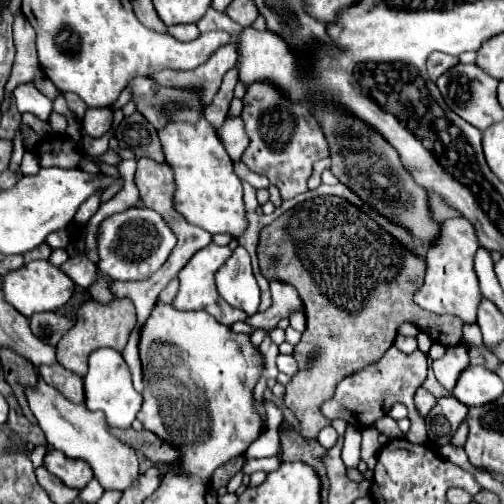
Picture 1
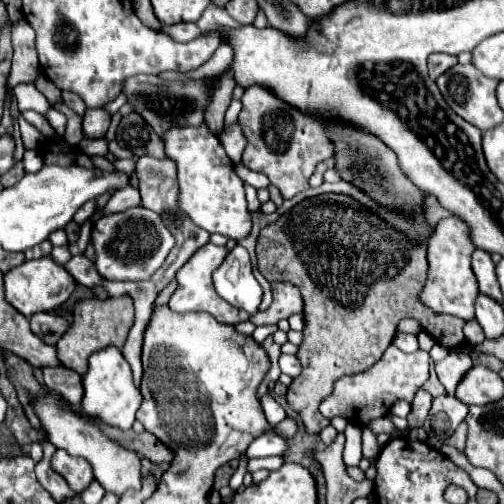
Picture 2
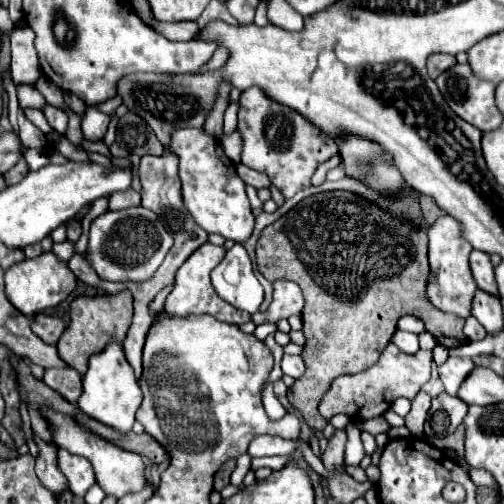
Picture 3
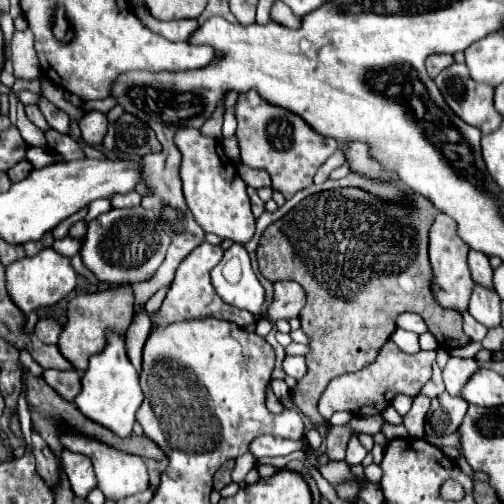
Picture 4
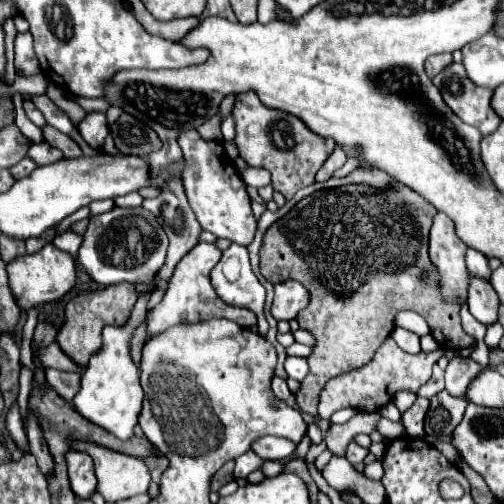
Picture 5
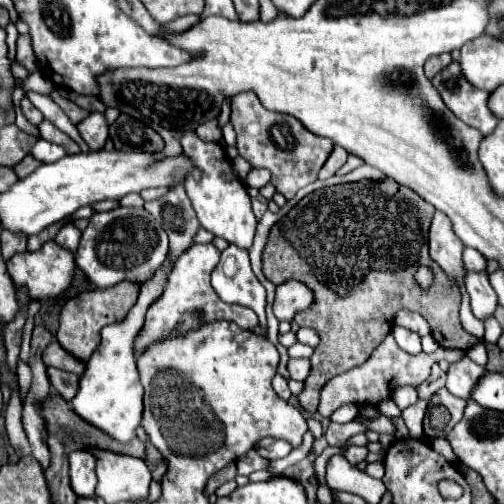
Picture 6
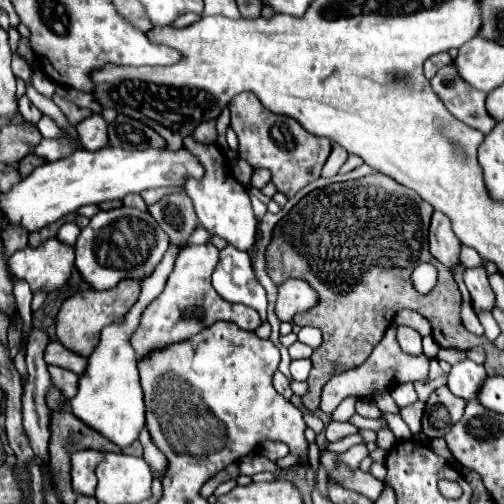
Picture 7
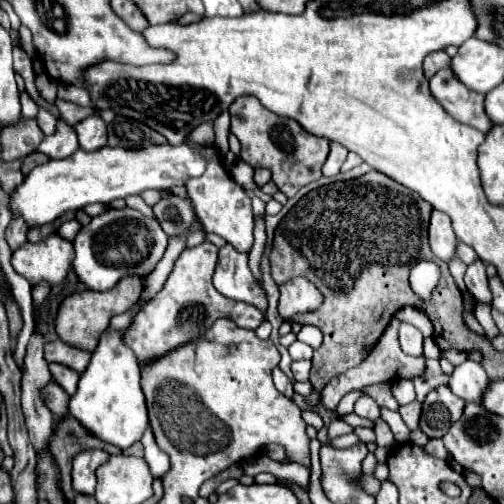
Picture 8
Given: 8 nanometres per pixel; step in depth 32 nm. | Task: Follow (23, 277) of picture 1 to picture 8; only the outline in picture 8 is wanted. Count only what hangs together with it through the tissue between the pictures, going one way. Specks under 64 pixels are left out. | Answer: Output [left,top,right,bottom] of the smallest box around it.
[12,234,72,286]

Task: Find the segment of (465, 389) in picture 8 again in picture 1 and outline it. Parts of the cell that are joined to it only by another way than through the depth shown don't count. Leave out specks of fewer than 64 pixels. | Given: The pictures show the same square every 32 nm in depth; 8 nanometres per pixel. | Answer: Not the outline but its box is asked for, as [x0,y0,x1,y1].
[432,344,470,392]

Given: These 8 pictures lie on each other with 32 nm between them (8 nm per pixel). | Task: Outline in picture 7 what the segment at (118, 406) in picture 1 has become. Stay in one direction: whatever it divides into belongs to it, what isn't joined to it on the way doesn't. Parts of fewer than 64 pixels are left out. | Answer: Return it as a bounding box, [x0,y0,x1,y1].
[68,244,180,448]

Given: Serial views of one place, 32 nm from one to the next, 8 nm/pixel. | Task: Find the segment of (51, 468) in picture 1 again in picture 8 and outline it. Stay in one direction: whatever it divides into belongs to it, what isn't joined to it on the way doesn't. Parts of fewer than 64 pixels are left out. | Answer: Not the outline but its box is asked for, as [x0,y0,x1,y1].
[72,450,110,494]

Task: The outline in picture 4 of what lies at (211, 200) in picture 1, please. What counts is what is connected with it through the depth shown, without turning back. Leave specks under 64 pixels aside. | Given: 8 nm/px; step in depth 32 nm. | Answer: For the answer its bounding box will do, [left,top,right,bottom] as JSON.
[176,128,256,244]

